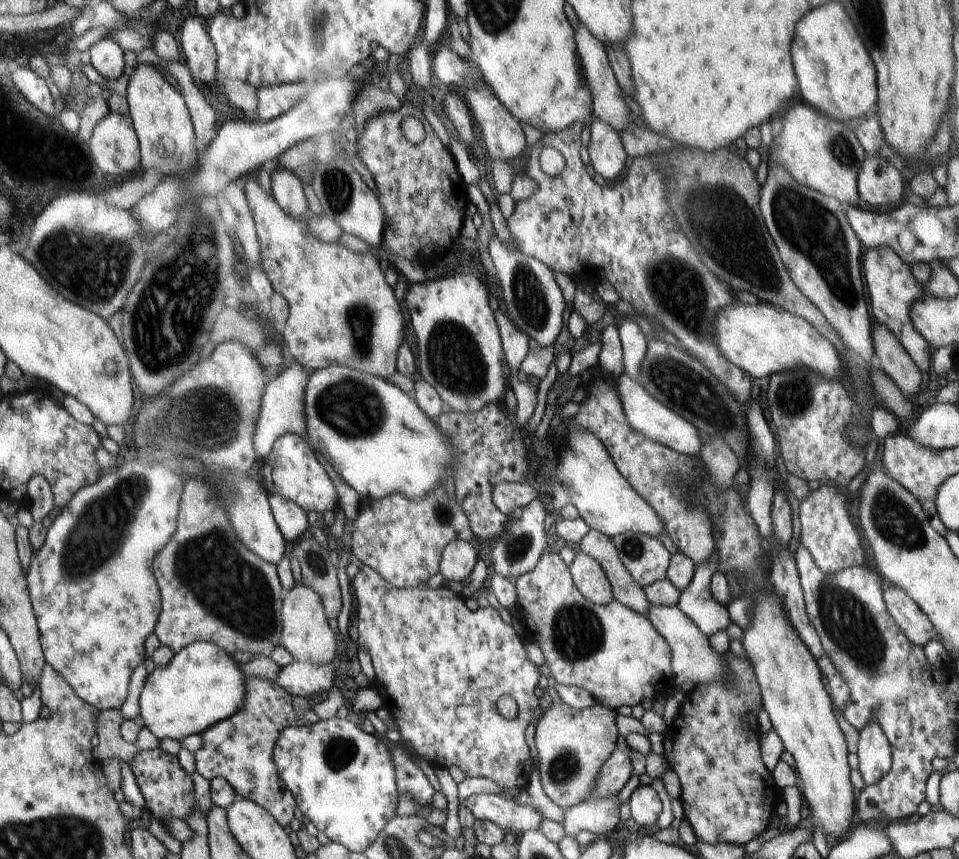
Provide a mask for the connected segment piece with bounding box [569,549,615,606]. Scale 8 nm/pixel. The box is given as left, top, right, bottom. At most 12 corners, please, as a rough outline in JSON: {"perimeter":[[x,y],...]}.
{"perimeter":[[577,549],[569,569],[574,586],[590,602],[615,599],[606,573]]}

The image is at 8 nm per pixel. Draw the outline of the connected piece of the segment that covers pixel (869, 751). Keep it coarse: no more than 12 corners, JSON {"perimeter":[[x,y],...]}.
{"perimeter":[[878,722],[859,731],[858,770],[868,786],[891,768],[891,746]]}

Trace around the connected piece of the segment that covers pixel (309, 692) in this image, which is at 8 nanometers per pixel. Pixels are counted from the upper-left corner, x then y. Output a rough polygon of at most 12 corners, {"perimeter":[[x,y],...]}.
{"perimeter":[[292,662],[274,682],[308,698],[334,686],[330,664]]}

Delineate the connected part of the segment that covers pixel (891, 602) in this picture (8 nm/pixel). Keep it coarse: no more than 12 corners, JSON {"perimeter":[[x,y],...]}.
{"perimeter":[[901,588],[883,590],[883,604],[902,634],[924,649],[938,632]]}

